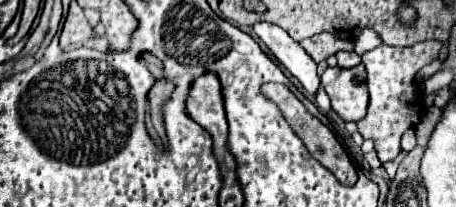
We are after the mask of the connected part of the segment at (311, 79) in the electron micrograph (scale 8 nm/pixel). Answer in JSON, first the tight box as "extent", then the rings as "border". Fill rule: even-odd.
{"extent":[252,21,320,97],"border":[[[260,21],[260,23],[254,23],[252,29],[260,37],[260,41],[270,49],[270,53],[302,83],[302,87],[308,91],[308,95],[314,97],[320,87],[320,77],[316,73],[316,63],[300,47],[300,43],[294,41],[276,23]]]}

